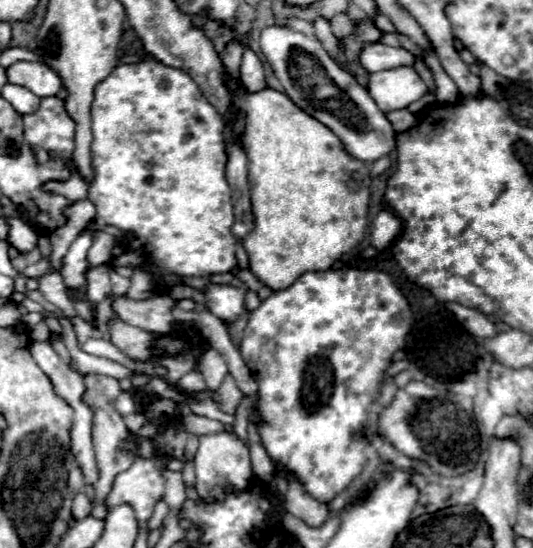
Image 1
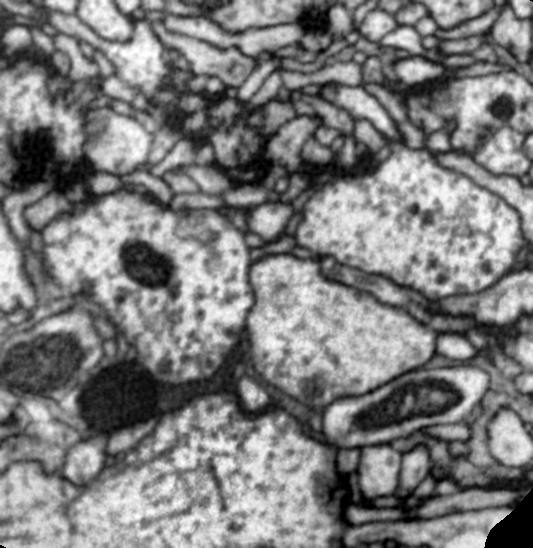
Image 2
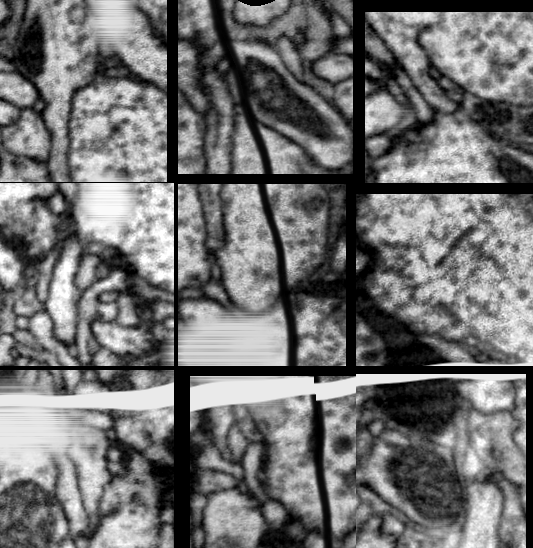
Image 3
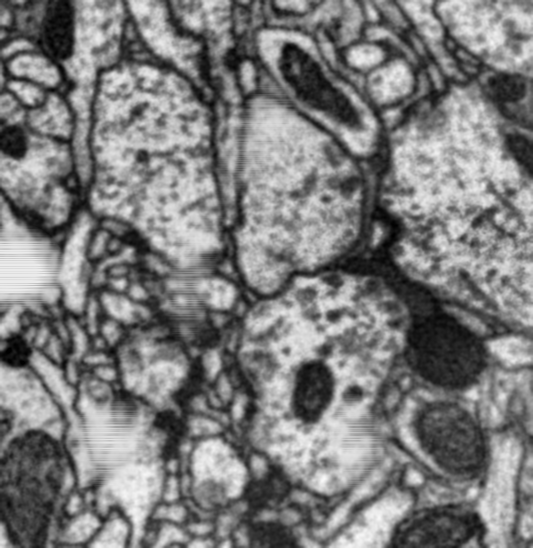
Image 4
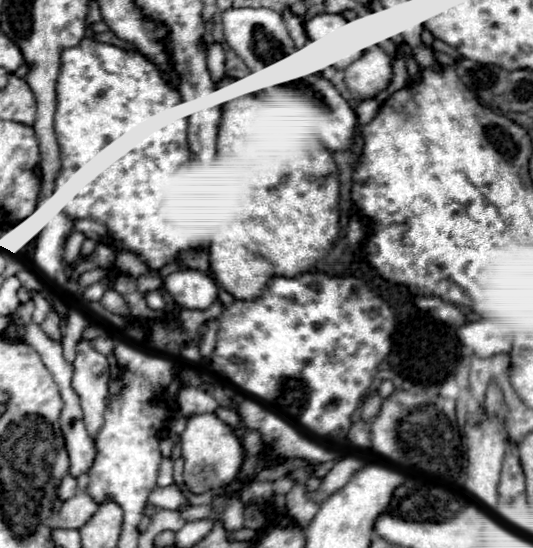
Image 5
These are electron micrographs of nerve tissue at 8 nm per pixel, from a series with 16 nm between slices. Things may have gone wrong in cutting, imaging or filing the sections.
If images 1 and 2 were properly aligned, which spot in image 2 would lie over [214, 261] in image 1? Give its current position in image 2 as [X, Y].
[310, 227]

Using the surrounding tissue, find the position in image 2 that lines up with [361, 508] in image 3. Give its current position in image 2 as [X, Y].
[47, 296]

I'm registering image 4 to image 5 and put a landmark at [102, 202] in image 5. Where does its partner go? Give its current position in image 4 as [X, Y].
[128, 204]

